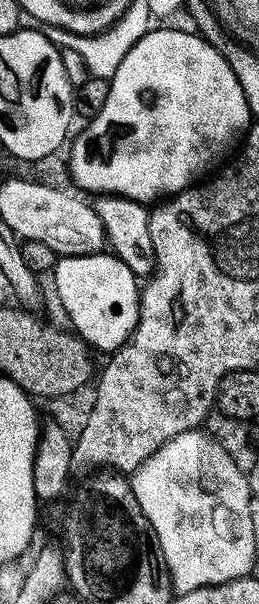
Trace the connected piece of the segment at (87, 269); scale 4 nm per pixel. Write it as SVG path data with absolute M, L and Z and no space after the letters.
M113 253L68 255L55 262L52 278L54 291L70 318L69 326L78 338L95 352L113 353L126 344L138 324L140 283L128 265L124 265L124 261L120 261Z

